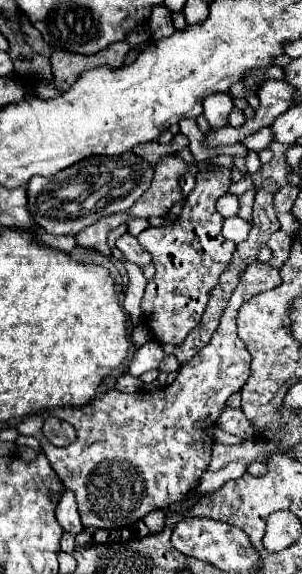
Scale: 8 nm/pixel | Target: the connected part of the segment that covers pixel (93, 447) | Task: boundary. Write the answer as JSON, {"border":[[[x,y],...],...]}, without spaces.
{"border":[[[254,261],[248,265],[246,273],[242,275],[238,287],[234,289],[228,307],[220,319],[220,325],[216,333],[212,335],[210,343],[196,353],[196,357],[178,369],[178,377],[174,383],[170,383],[164,391],[162,387],[154,393],[120,393],[120,391],[106,391],[96,395],[92,401],[88,401],[82,407],[66,407],[66,409],[52,409],[50,417],[58,417],[68,421],[76,433],[78,439],[70,447],[54,447],[44,435],[42,425],[48,417],[48,411],[30,415],[26,421],[18,425],[18,431],[22,435],[36,437],[46,453],[46,457],[52,463],[52,469],[62,479],[68,489],[76,495],[78,513],[84,527],[92,529],[122,529],[130,527],[136,521],[140,521],[144,515],[148,515],[154,509],[166,509],[178,501],[184,501],[192,495],[192,491],[198,487],[202,473],[208,469],[208,461],[212,457],[212,437],[206,435],[206,429],[216,425],[222,409],[226,407],[226,399],[240,391],[242,385],[248,379],[250,373],[250,353],[244,345],[244,341],[236,335],[236,315],[242,307],[242,293],[260,293],[274,289],[282,283],[280,271],[264,265],[260,261]]]}

